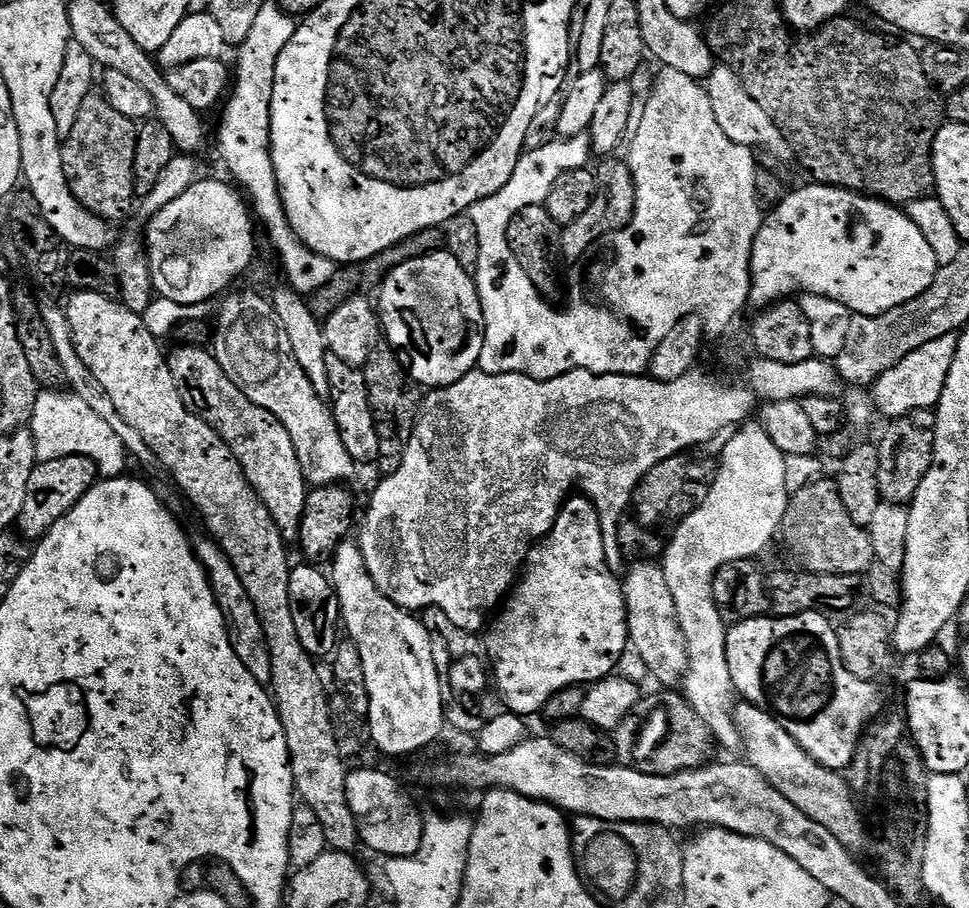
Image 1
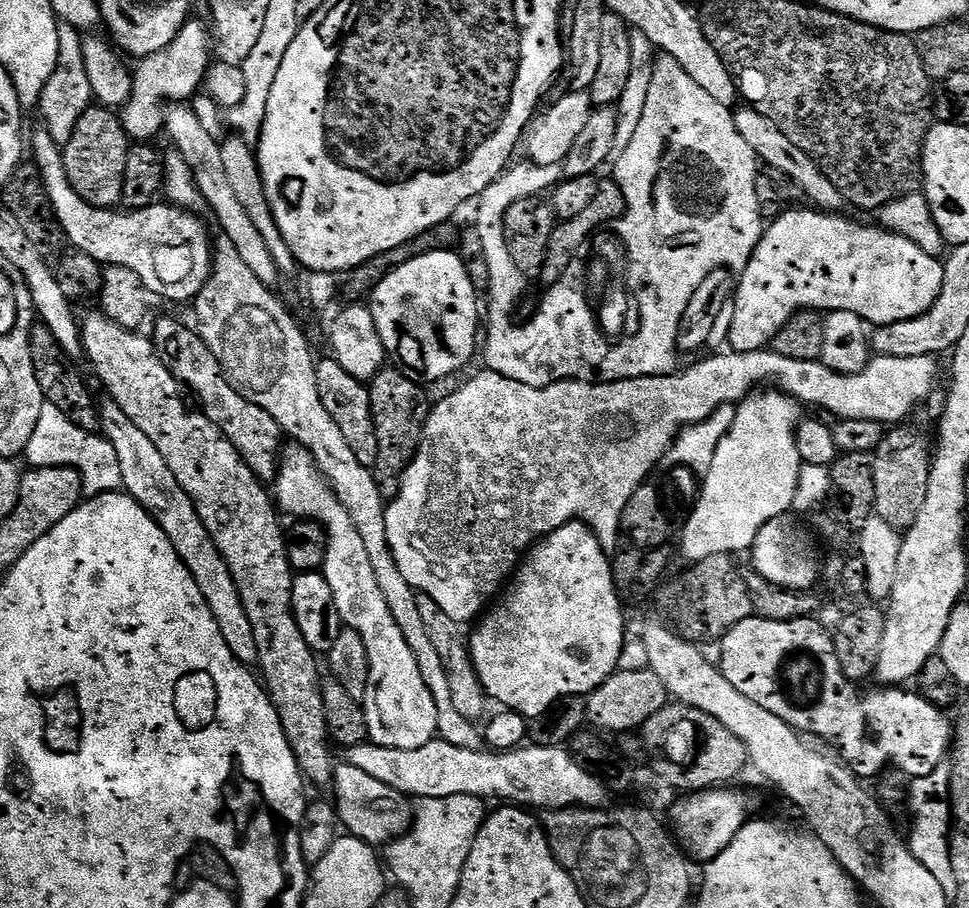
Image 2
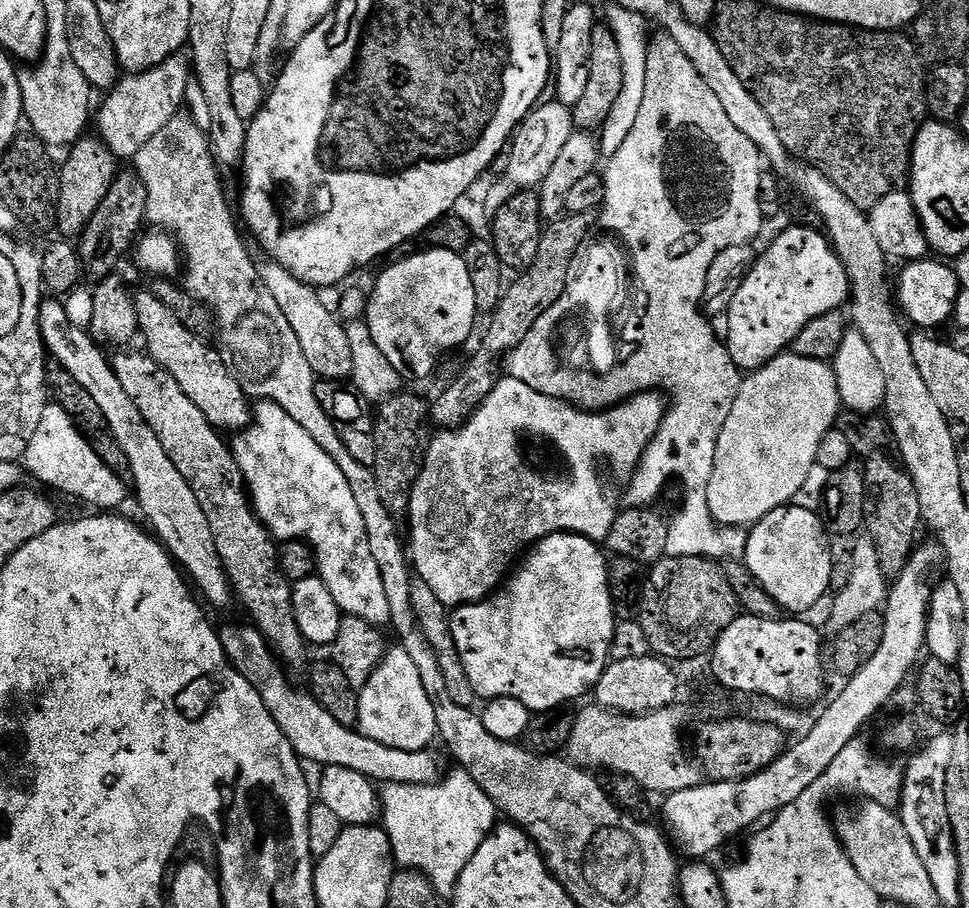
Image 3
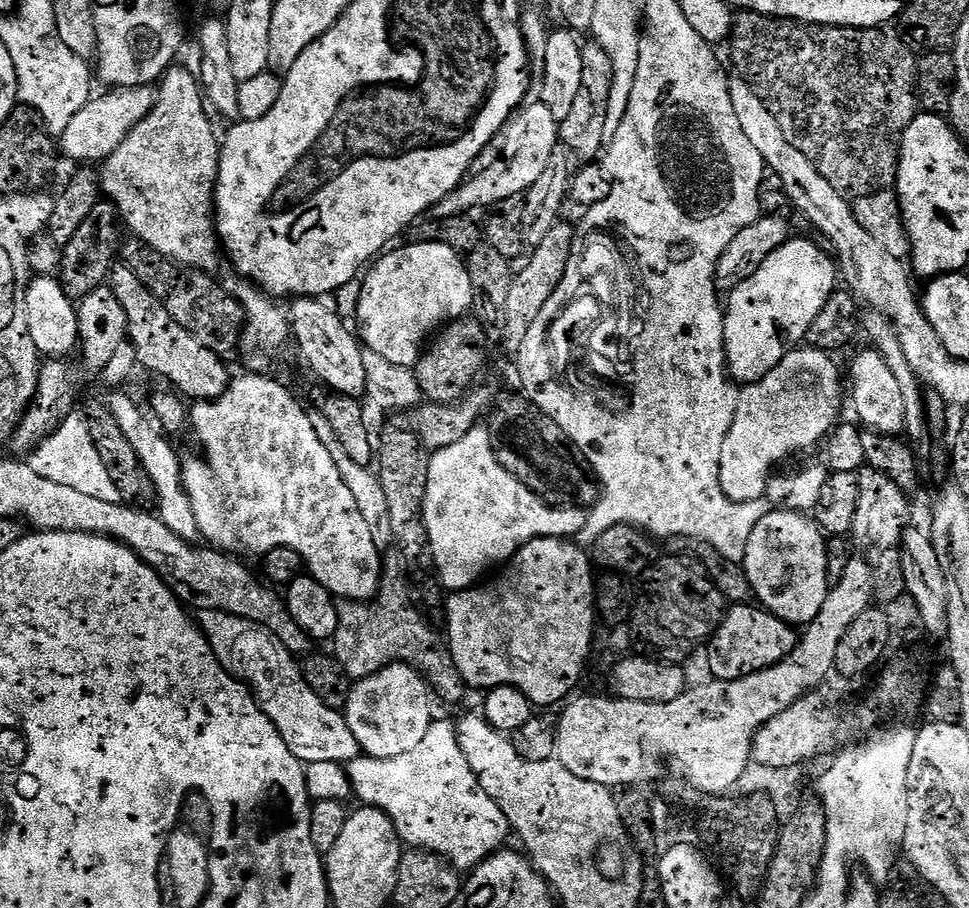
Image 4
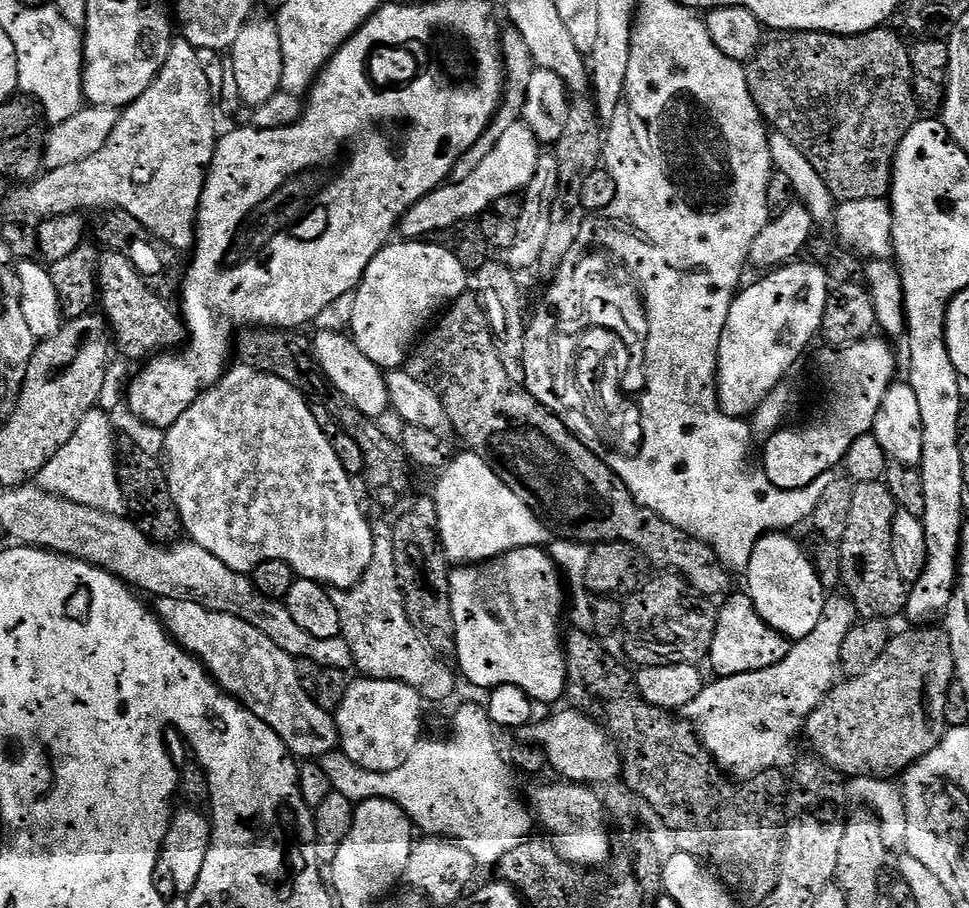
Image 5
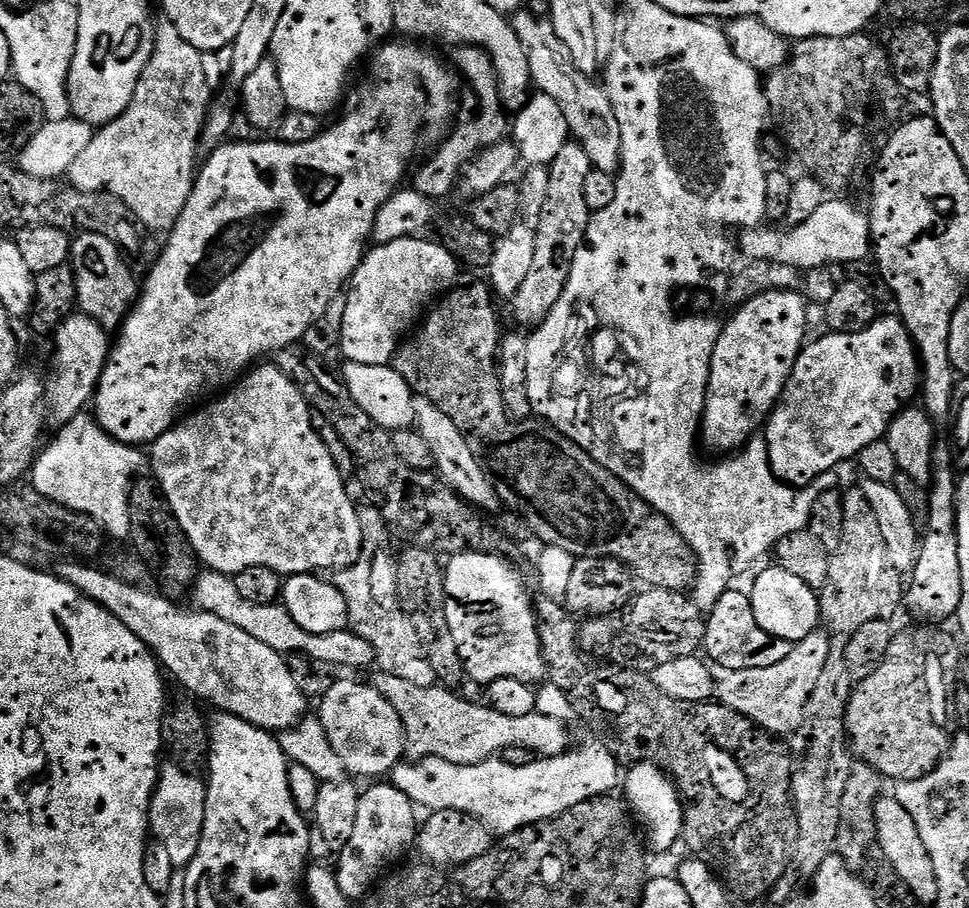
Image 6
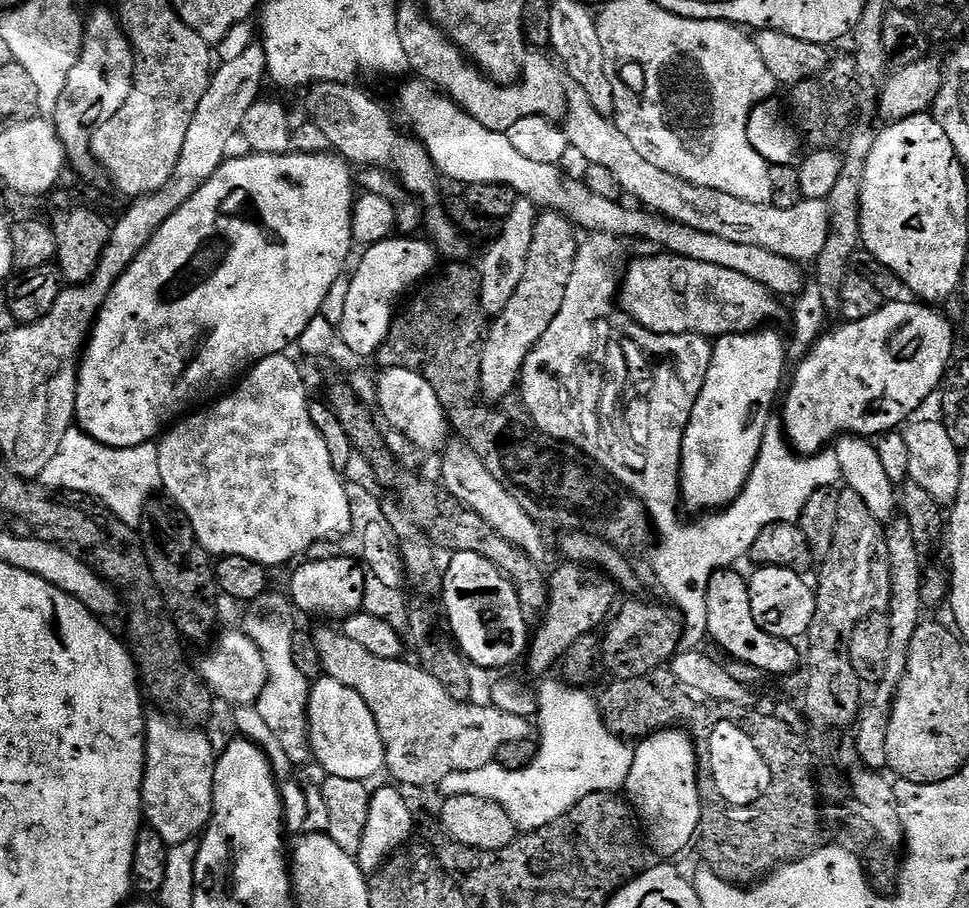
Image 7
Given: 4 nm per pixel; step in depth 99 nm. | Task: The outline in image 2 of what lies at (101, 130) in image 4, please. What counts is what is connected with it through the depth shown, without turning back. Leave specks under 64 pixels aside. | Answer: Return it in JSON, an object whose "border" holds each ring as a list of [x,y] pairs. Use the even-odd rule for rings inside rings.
{"border":[[[192,18],[182,26],[182,30],[178,30],[178,34],[174,38],[174,42],[170,42],[170,46],[166,46],[154,54],[143,57],[137,63],[140,65],[135,65],[132,73],[132,98],[119,113],[120,121],[124,124],[124,133],[128,135],[129,141],[155,141],[157,139],[155,136],[161,135],[164,132],[164,109],[166,105],[169,102],[191,101],[199,93],[199,90],[205,83],[208,70],[212,65],[210,46],[212,47],[212,36],[209,29],[207,32],[202,23],[196,21],[196,18]]]}

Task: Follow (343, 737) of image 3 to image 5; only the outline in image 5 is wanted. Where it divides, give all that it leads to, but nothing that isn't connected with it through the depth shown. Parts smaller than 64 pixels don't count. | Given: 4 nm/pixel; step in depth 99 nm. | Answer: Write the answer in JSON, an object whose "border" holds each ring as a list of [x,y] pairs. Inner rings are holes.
{"border":[[[159,598],[155,601],[154,611],[159,616],[160,621],[163,622],[165,628],[168,629],[169,636],[184,649],[185,652],[196,657],[197,660],[203,664],[209,676],[219,684],[223,692],[228,693],[229,696],[234,697],[239,704],[245,704],[247,708],[252,711],[255,716],[262,718],[262,722],[266,722],[266,726],[270,726],[270,730],[274,730],[274,734],[278,734],[284,739],[284,744],[287,746],[288,751],[296,758],[319,758],[327,752],[337,751],[340,735],[336,729],[336,722],[333,713],[327,708],[320,708],[318,702],[314,702],[310,698],[310,694],[306,694],[306,690],[302,690],[302,682],[298,682],[298,670],[296,669],[296,660],[290,654],[286,654],[286,650],[282,650],[278,646],[274,646],[274,642],[270,642],[270,638],[266,638],[266,634],[262,634],[262,630],[258,630],[254,626],[250,626],[250,622],[242,622],[242,618],[234,618],[230,614],[222,614],[210,610],[206,606],[202,606],[198,602],[182,602],[178,598]]]}

